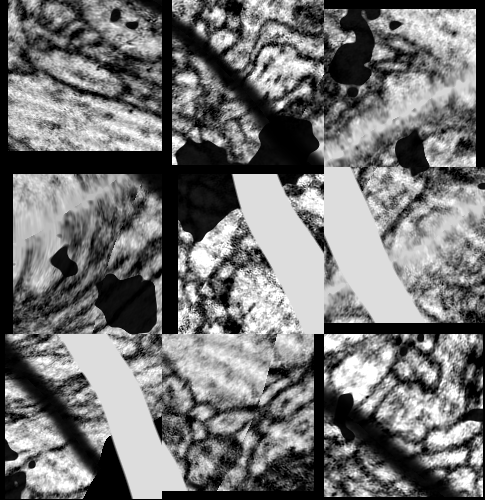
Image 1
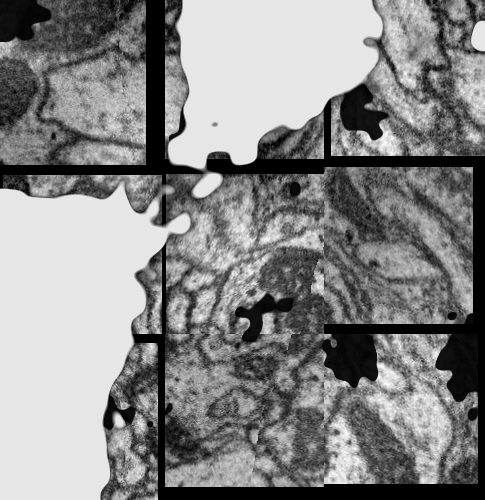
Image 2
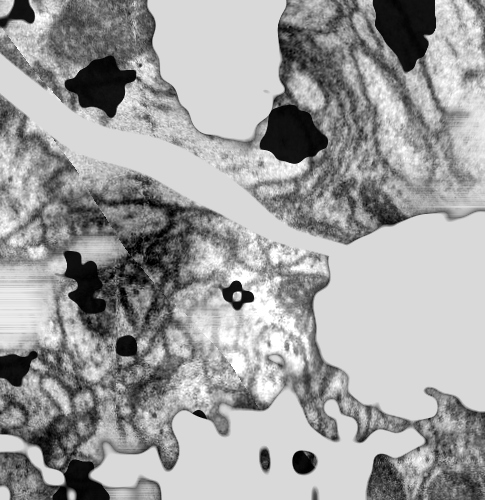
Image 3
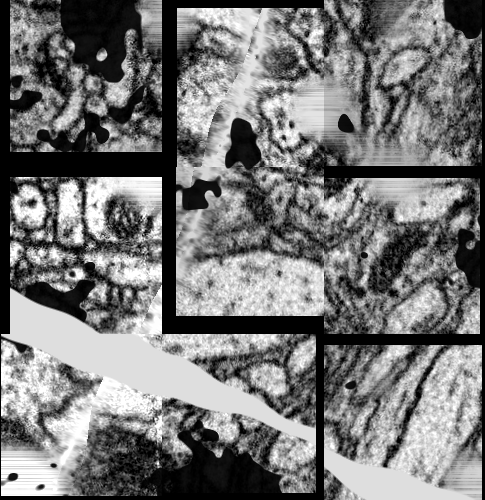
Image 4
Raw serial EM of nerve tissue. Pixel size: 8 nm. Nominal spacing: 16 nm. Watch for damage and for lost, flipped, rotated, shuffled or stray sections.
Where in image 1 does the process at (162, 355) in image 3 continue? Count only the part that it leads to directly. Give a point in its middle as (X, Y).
(215, 332)

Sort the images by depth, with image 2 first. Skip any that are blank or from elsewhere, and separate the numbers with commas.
2, 3, 4, 1

